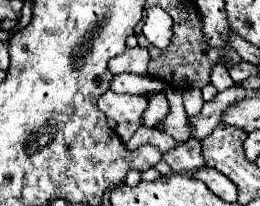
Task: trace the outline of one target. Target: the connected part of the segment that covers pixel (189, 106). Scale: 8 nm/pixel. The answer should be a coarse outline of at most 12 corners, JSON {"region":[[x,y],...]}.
{"region":[[185,89],[187,115],[197,115],[203,107],[201,89]]}

